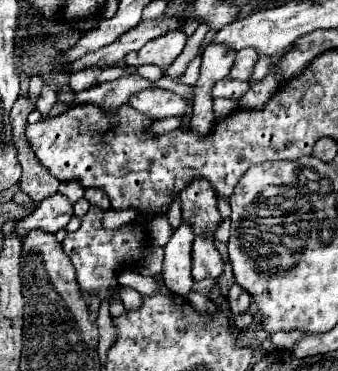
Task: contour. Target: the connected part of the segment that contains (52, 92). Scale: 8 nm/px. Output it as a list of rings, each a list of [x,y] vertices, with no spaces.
[[[44,83],[44,87],[42,87],[42,95],[40,95],[38,103],[36,103],[36,109],[38,109],[42,115],[48,115],[48,113],[52,111],[54,103],[56,103],[56,89],[54,89],[54,85]]]

